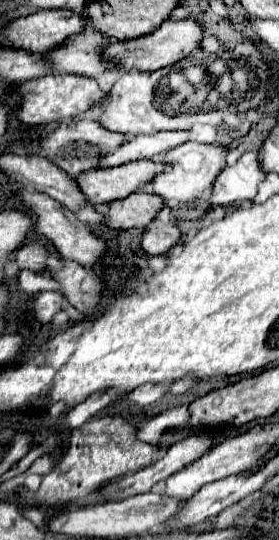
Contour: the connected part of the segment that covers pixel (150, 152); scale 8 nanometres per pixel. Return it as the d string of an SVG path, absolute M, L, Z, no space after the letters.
M159 131L153 135L137 135L137 137L127 139L113 153L105 155L97 167L105 169L105 167L117 167L117 165L123 165L129 161L155 159L157 155L165 153L171 147L181 145L187 139L189 139L189 133L185 133L185 131Z

